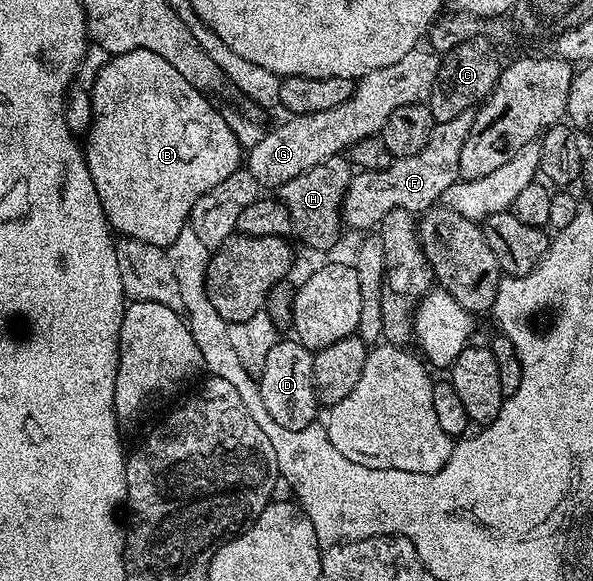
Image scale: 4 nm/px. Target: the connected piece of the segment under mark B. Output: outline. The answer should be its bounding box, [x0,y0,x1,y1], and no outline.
[85,49,244,247]

